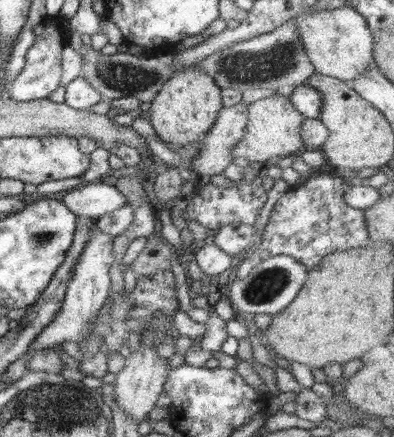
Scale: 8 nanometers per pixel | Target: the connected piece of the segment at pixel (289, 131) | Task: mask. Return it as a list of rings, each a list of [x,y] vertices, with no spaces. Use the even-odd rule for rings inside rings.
[[[274,94],[250,103],[245,134],[236,146],[232,146],[232,155],[243,157],[260,168],[286,156],[297,155],[304,149],[304,142],[300,138],[300,127],[304,120],[304,115],[296,110],[288,96]]]

